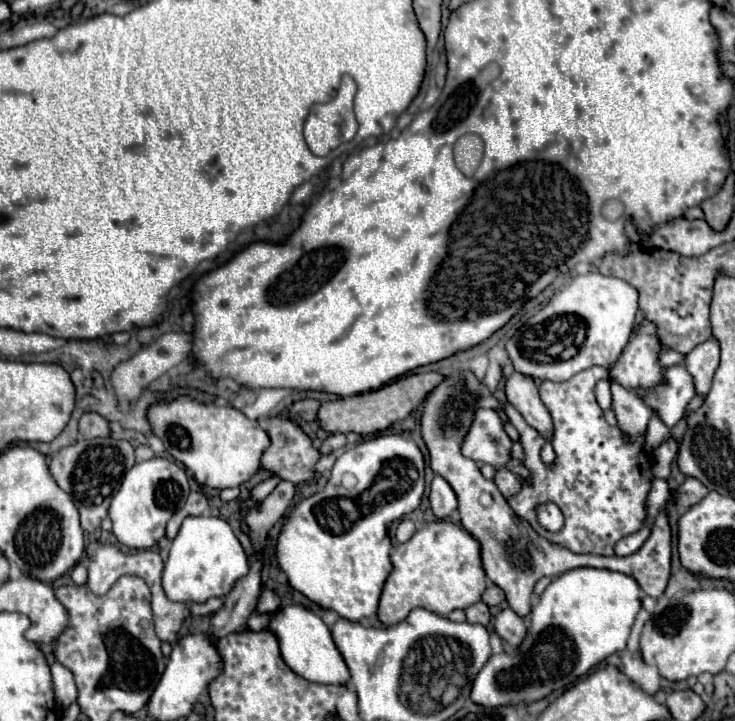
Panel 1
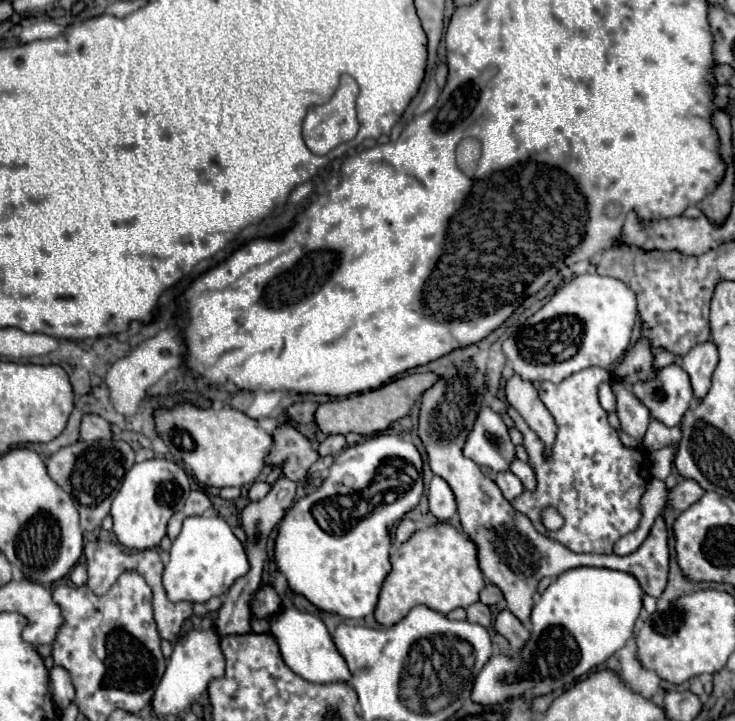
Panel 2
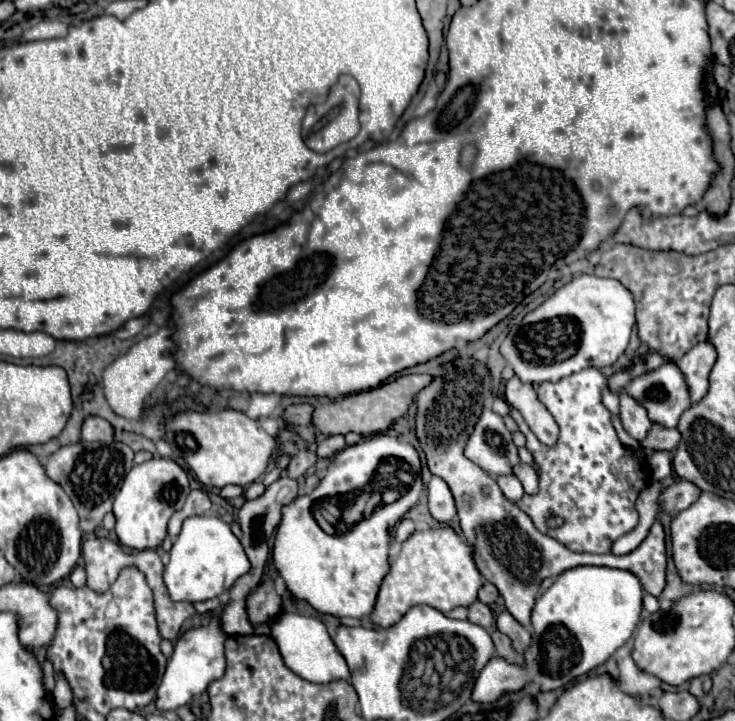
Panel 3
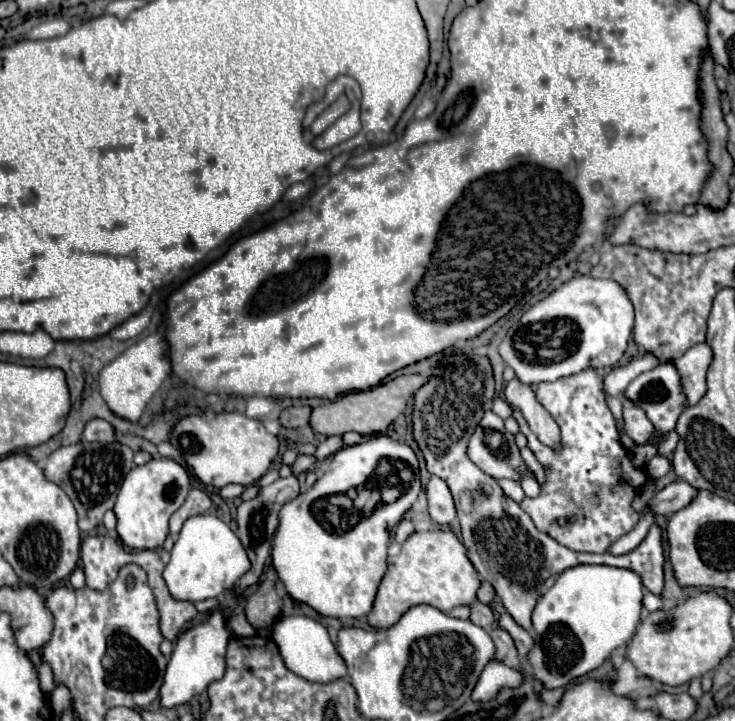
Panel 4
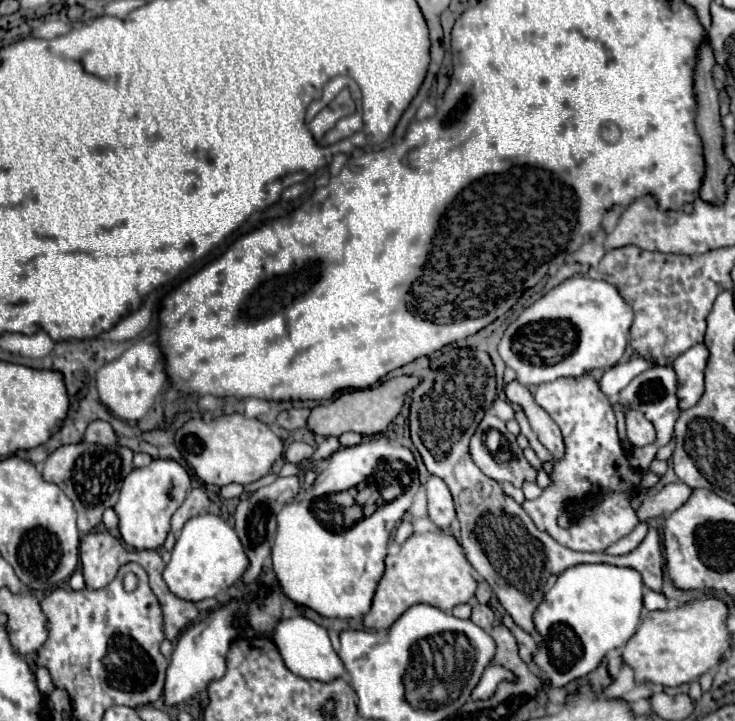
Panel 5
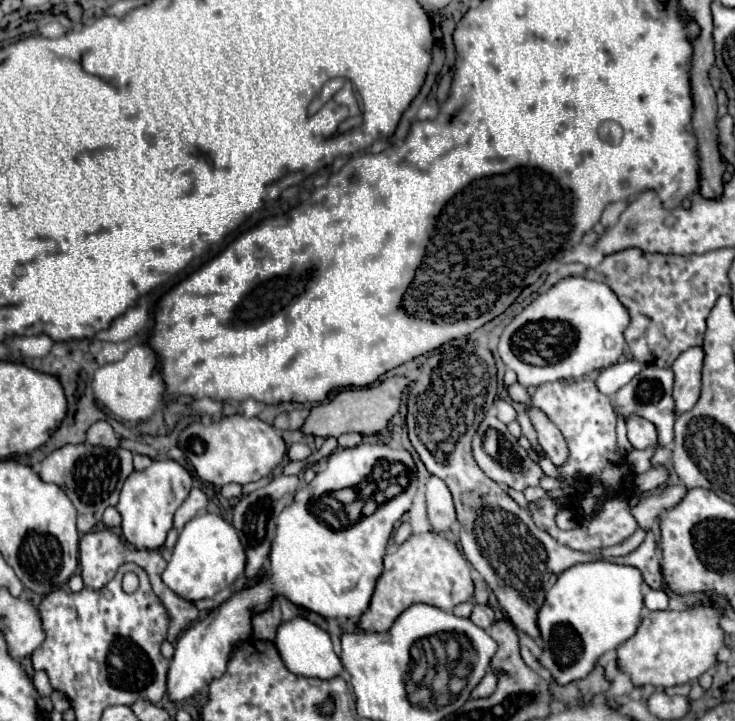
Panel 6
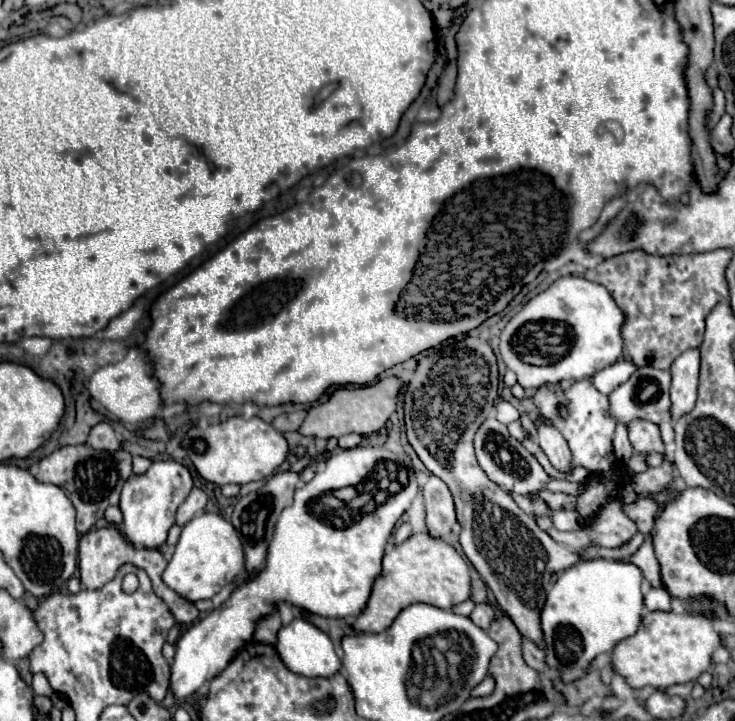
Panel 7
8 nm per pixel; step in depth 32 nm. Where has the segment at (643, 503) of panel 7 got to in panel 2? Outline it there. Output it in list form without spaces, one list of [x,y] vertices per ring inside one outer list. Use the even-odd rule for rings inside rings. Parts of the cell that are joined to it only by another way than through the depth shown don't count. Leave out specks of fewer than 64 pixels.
[[[682,480],[680,484],[676,484],[674,488],[668,490],[666,506],[672,508],[672,510],[682,512],[688,506],[692,506],[696,500],[700,500],[702,494],[704,494],[704,490],[694,480]]]

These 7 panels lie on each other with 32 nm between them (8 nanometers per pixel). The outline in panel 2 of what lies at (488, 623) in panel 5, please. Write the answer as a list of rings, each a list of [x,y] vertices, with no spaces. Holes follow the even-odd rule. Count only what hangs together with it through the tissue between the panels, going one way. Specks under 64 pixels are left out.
[[[474,602],[472,606],[466,608],[466,612],[468,612],[468,620],[474,622],[474,624],[480,624],[480,626],[484,626],[484,628],[488,628],[488,626],[492,624],[492,612],[490,612],[490,608],[488,608],[486,604],[482,604],[482,602]]]

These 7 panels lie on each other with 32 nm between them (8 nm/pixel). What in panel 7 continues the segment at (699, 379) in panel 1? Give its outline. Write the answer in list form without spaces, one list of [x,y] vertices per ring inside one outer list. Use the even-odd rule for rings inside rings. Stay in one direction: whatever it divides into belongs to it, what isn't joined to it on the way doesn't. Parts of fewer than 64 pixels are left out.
[[[698,348],[680,354],[670,368],[672,386],[670,386],[670,416],[672,420],[682,418],[694,408],[696,388],[698,388],[698,372],[700,372],[700,352]]]

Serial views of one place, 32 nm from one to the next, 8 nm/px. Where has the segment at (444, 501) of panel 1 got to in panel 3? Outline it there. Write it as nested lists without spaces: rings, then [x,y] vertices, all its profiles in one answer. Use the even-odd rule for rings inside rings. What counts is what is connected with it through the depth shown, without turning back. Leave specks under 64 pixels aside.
[[[432,476],[426,490],[428,490],[428,508],[430,508],[432,518],[438,520],[440,524],[448,524],[456,516],[454,498],[448,484],[442,478]]]

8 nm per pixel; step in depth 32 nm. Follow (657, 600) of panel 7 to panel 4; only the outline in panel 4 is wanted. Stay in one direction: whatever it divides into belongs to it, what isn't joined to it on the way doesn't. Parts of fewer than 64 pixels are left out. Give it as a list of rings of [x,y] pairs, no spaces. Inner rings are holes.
[[[646,592],[646,594],[644,594],[644,608],[646,608],[646,610],[654,612],[654,610],[660,610],[662,606],[664,606],[664,602],[662,602],[662,596],[658,596],[658,594],[652,594],[652,592]]]

